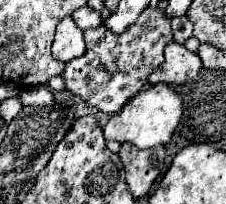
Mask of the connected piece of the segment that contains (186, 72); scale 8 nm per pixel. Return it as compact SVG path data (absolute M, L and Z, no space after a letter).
M170 42L168 48L164 50L164 56L166 56L164 64L156 72L152 72L152 76L148 78L150 84L164 82L170 86L178 86L192 80L202 68L198 54L186 50L186 46L178 42Z

